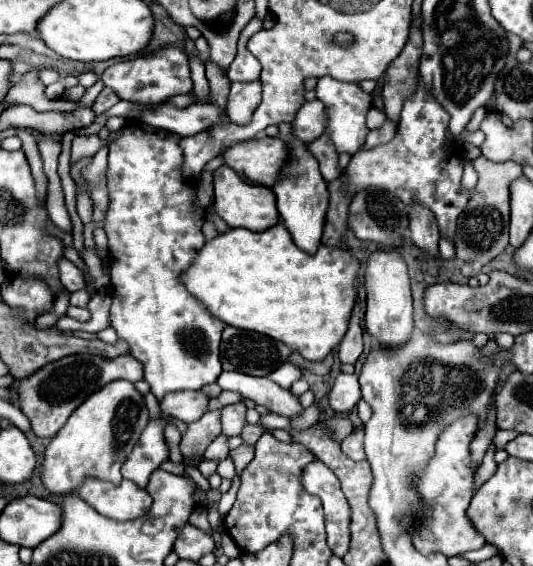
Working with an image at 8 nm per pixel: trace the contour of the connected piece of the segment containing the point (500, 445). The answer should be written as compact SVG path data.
M497 430L492 442L495 445L496 450L502 450L507 442L513 440L516 436L517 433L514 430Z

